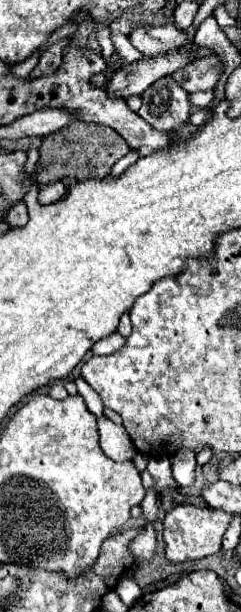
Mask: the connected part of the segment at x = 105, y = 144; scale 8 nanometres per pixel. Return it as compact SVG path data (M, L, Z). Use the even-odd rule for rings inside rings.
M74 120L70 126L64 126L62 130L54 132L52 136L42 140L40 146L40 160L38 160L38 182L48 184L62 180L66 176L72 176L76 180L88 180L88 178L104 178L112 164L126 156L130 152L124 138L120 138L118 132L114 132L110 126L100 124L86 124L80 120ZM62 142L66 146L62 146ZM66 148L66 152L64 152Z

